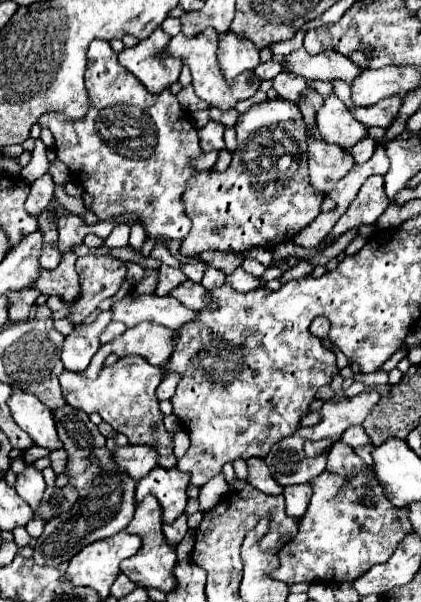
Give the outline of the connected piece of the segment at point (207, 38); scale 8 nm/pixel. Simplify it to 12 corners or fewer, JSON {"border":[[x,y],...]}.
{"border":[[177,34],[167,52],[189,64],[195,94],[231,110],[261,80],[243,72],[229,84],[217,62],[219,34]]}

